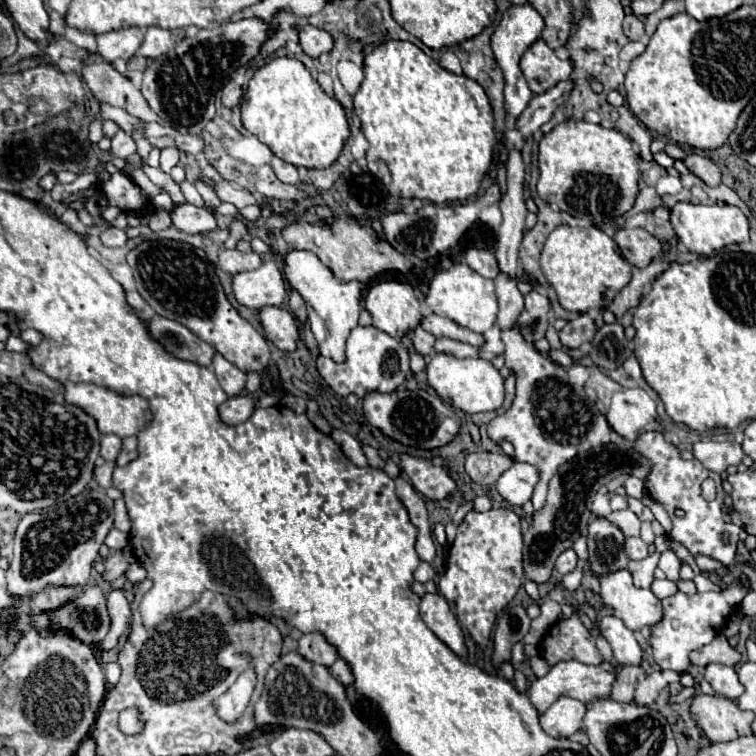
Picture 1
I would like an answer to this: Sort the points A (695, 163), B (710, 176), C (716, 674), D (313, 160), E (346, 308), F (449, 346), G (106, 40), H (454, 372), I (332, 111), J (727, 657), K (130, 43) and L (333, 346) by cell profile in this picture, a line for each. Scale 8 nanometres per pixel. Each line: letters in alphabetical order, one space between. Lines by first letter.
A B
C
D I
E L
F
G K
H
J

